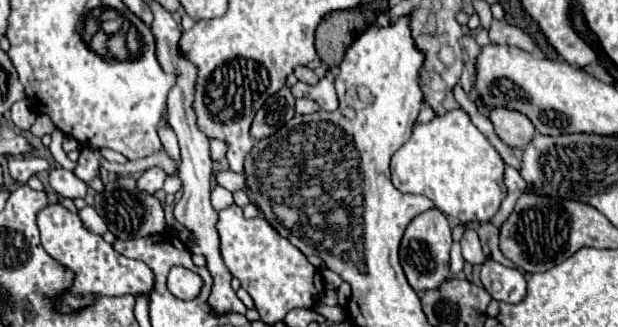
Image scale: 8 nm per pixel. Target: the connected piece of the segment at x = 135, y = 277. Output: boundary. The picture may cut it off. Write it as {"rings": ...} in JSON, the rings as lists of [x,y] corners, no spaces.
{"rings":[[[48,205],[38,213],[38,229],[42,235],[42,245],[58,263],[76,273],[76,281],[68,293],[60,297],[58,309],[72,311],[92,303],[94,295],[140,295],[152,289],[152,271],[140,261],[128,259],[112,249],[100,235],[92,235],[80,223],[80,217],[70,213],[64,205]]]}

